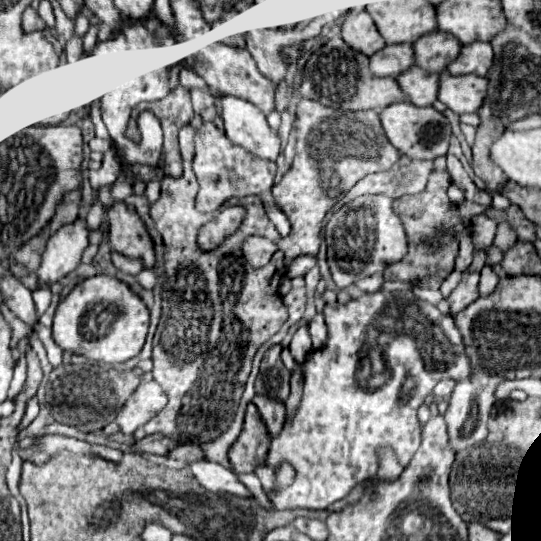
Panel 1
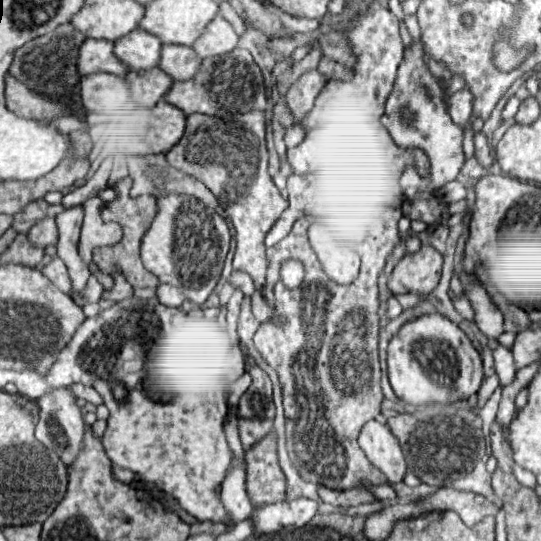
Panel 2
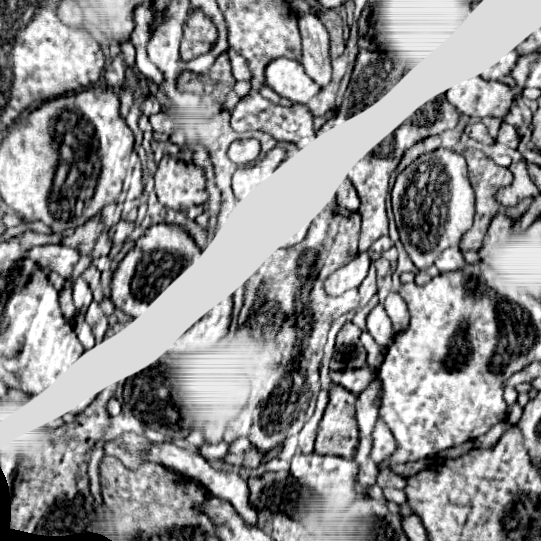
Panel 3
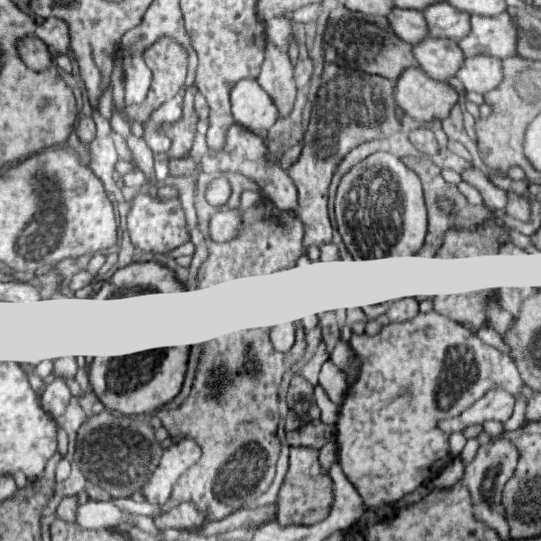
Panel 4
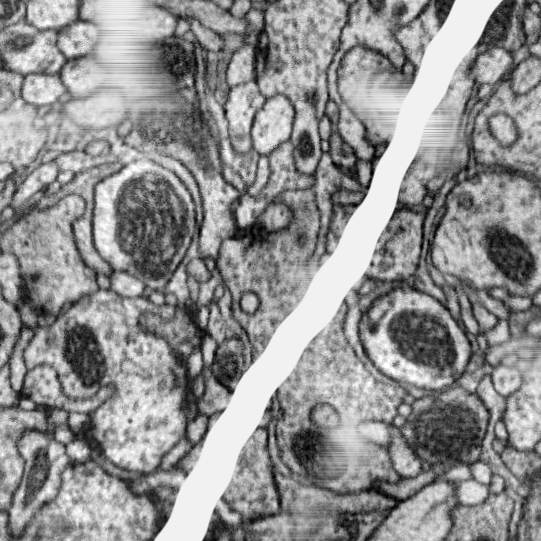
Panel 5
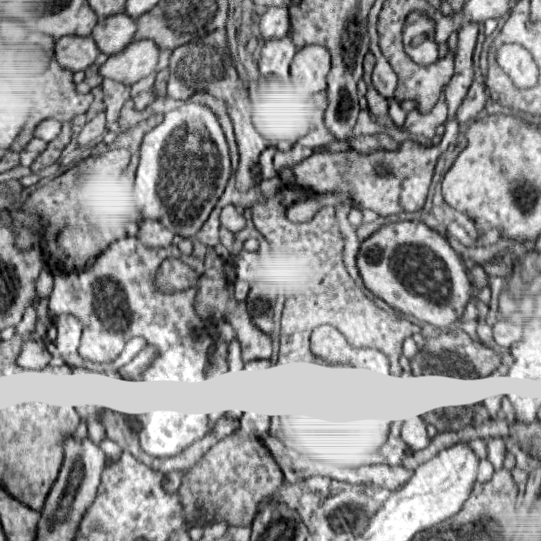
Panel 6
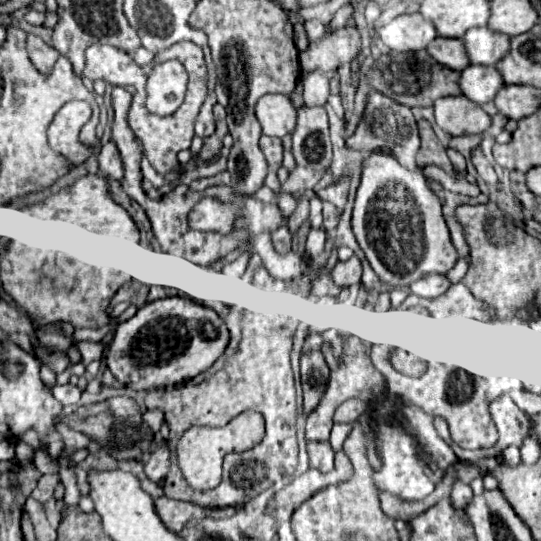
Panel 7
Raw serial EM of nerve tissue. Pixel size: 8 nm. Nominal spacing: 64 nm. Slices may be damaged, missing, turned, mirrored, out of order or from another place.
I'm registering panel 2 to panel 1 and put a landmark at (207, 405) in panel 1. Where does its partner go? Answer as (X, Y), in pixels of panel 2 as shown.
(318, 439)

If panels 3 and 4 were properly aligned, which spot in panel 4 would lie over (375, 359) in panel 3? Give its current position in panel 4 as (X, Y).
(329, 415)

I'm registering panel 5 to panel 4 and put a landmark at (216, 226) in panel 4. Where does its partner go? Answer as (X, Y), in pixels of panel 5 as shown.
(307, 241)

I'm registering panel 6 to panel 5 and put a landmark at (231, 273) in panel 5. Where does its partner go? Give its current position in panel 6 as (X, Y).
(264, 222)

